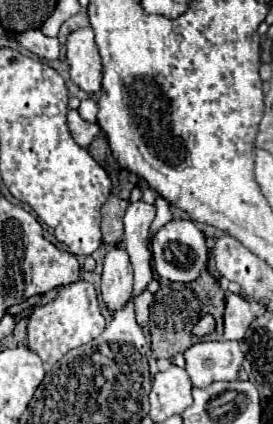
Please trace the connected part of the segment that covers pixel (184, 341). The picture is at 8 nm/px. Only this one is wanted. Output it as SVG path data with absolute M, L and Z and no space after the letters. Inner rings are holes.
M203 271L201 277L191 283L169 283L167 281L167 285L161 285L161 289L155 295L155 303L151 307L151 317L149 317L153 357L171 359L171 357L175 357L175 353L185 353L197 341L221 339L223 307L225 307L223 291L221 291L219 283L207 271ZM203 315L213 315L217 321L217 329L215 329L215 333L211 333L207 337L195 337L191 333L191 329L195 327L195 321L199 321L199 317L203 317Z

